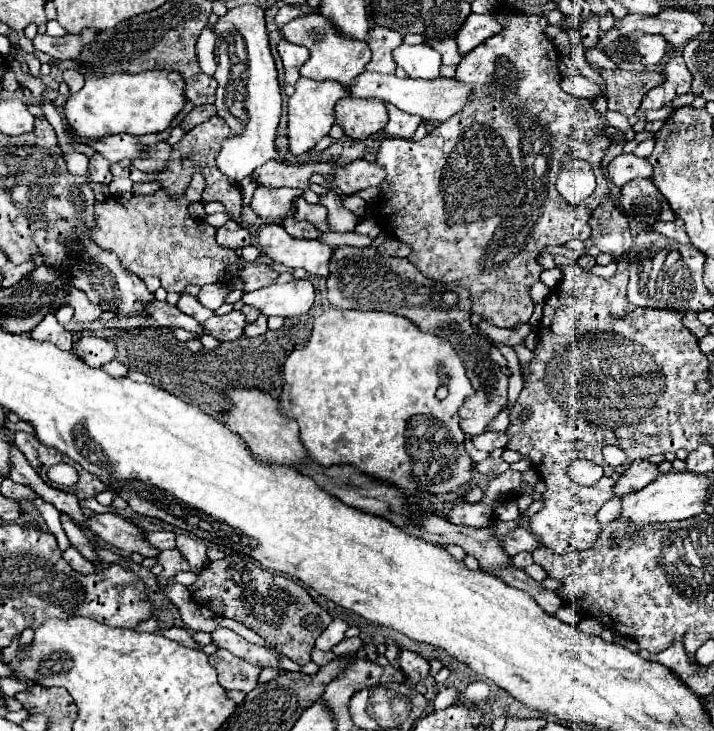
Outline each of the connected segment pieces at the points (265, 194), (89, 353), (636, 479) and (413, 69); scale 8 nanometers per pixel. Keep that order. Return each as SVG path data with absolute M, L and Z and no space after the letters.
M257 186L253 200L251 200L251 208L265 220L275 220L275 222L283 222L283 218L287 216L287 212L291 210L291 200L297 196L297 190L293 188L265 188L265 186Z
M81 338L73 344L73 352L93 368L103 368L115 358L115 346L105 338Z
M635 460L615 482L613 492L615 496L625 496L635 490L641 490L647 486L647 482L653 482L659 476L659 468L647 460Z
M401 44L393 50L393 58L397 66L401 66L411 78L431 80L439 76L441 54L433 50L429 44L417 44L417 46Z

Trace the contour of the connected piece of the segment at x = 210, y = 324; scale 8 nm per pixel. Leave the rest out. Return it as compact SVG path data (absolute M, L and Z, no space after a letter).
M229 312L225 316L211 316L207 322L201 324L205 334L225 342L225 340L237 340L239 336L243 336L243 328L245 328L245 316L243 312Z

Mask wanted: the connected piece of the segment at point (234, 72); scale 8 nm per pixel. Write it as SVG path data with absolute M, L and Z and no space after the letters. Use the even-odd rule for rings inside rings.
M235 6L221 16L211 30L215 32L215 60L217 72L217 114L237 132L237 138L227 140L217 156L217 166L233 182L241 182L251 176L255 168L271 158L281 158L273 146L275 130L281 118L281 88L275 70L275 62L269 50L269 38L265 30L263 10L259 6ZM233 30L239 36L233 36Z

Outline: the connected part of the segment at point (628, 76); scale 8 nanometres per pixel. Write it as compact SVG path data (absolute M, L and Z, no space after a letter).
M603 70L603 80L607 84L609 110L633 116L639 110L643 96L663 84L661 72L627 72L627 70Z

